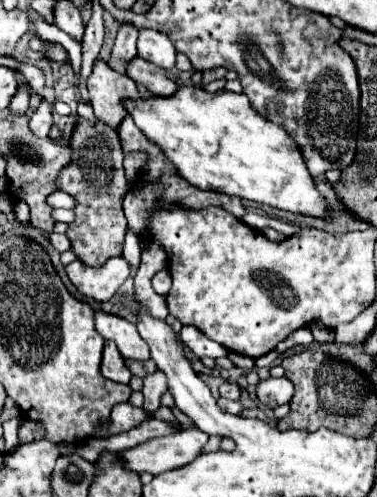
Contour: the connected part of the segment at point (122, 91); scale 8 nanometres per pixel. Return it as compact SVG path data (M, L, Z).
M100 59L94 61L94 69L86 79L86 89L90 93L94 115L114 129L128 115L122 107L122 99L138 97L136 83L128 75L116 73L110 65L106 65L106 61Z

